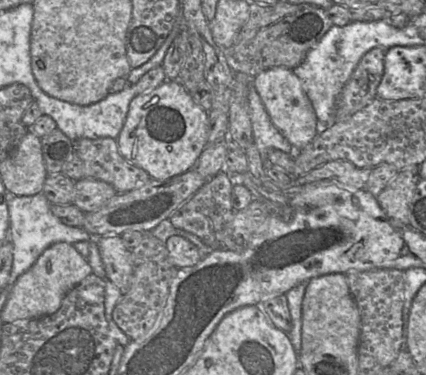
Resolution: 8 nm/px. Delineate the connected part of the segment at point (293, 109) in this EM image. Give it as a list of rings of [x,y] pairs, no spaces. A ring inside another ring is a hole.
[[[275,67],[265,70],[253,78],[253,87],[258,92],[273,124],[295,150],[302,149],[312,141],[318,133],[318,119],[301,80],[292,69]]]

